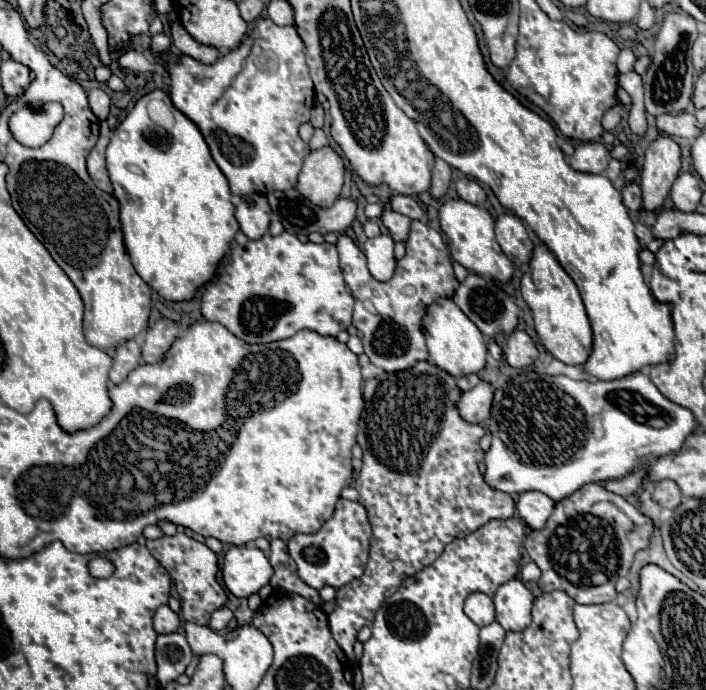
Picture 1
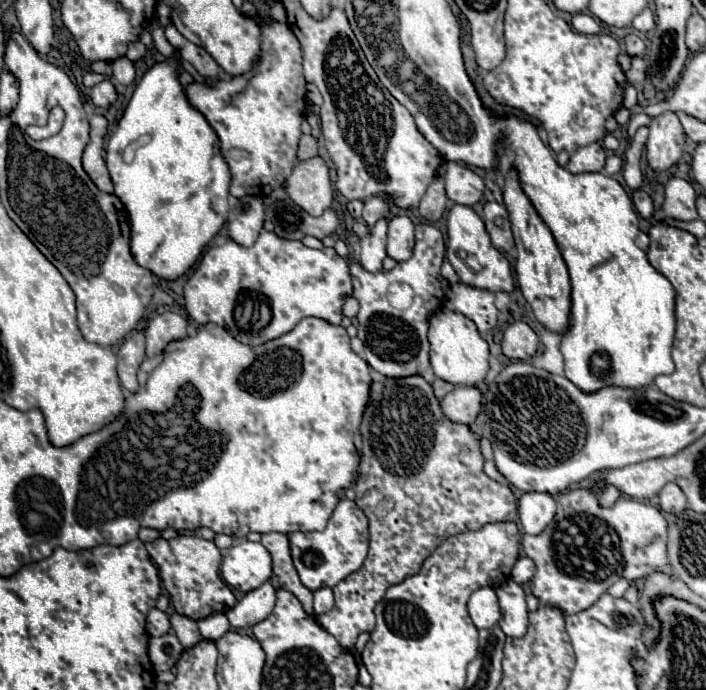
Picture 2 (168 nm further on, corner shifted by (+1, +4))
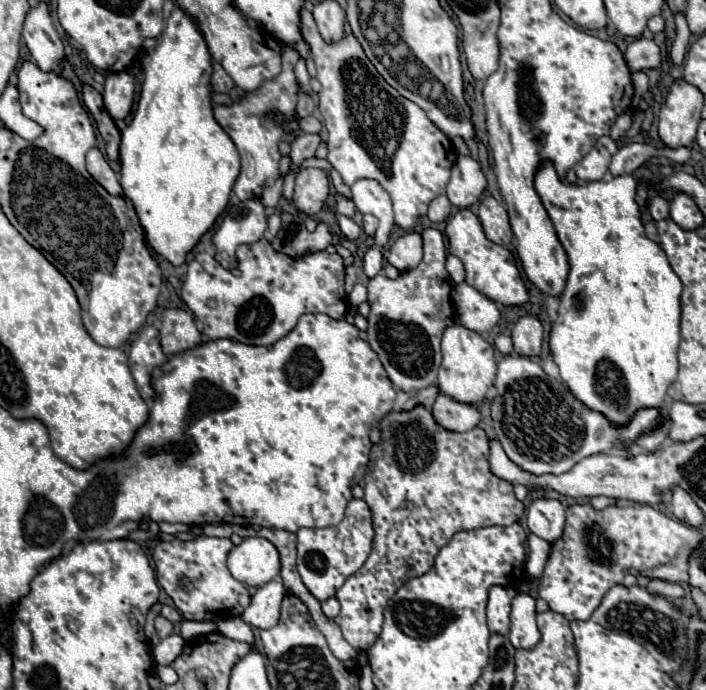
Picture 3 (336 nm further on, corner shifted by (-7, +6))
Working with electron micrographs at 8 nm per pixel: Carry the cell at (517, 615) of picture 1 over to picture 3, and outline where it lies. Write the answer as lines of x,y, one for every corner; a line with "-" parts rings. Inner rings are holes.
516,594
516,598
512,600
508,638
514,648
522,650
530,650
540,642
540,632
536,626
536,606
532,596

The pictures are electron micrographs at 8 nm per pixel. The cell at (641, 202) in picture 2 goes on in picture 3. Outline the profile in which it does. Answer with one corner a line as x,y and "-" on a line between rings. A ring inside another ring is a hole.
654,196
650,200
650,214
652,214
654,220
668,218
668,202
664,198
660,198
660,196

